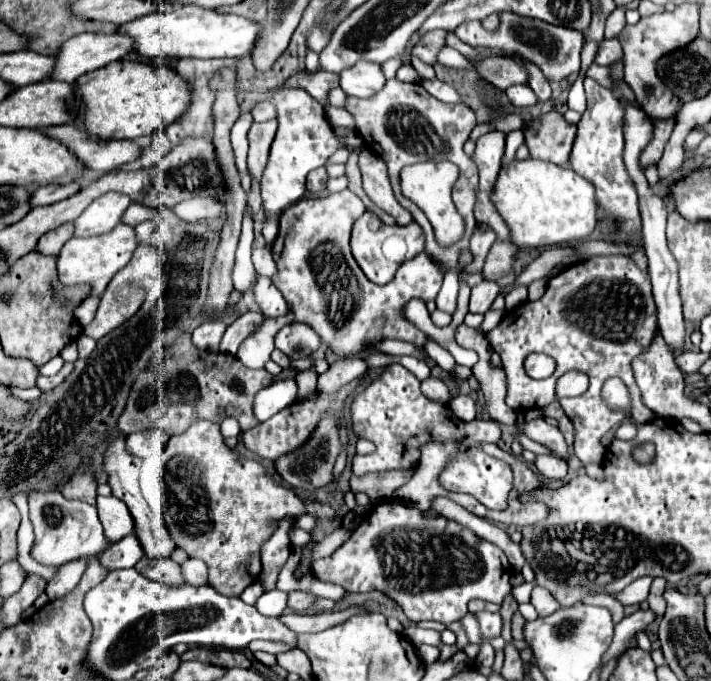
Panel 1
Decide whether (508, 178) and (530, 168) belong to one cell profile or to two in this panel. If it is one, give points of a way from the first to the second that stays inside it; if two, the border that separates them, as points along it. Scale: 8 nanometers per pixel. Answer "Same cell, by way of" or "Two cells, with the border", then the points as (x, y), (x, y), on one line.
Same cell, by way of (519, 179)

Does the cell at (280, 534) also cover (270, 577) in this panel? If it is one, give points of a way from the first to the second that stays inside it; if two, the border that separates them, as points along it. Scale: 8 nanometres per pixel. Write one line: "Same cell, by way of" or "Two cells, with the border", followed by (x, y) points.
Same cell, by way of (267, 555)

